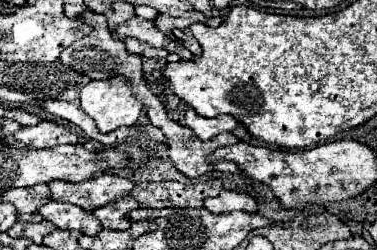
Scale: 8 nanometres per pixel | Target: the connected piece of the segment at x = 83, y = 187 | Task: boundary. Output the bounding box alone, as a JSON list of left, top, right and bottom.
[49,173,133,211]

